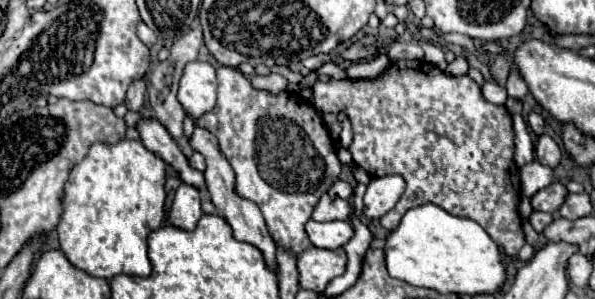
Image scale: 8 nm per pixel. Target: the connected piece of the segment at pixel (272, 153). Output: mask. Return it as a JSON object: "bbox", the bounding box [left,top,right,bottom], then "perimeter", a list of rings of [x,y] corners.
{"bbox":[197,66,341,254],"perimeter":[[[227,66],[217,70],[217,80],[217,104],[197,120],[197,126],[217,136],[223,156],[235,170],[239,196],[259,206],[271,238],[301,254],[311,246],[303,228],[305,220],[341,172],[333,140],[319,112],[299,94],[273,96],[255,90],[237,68]]]}

